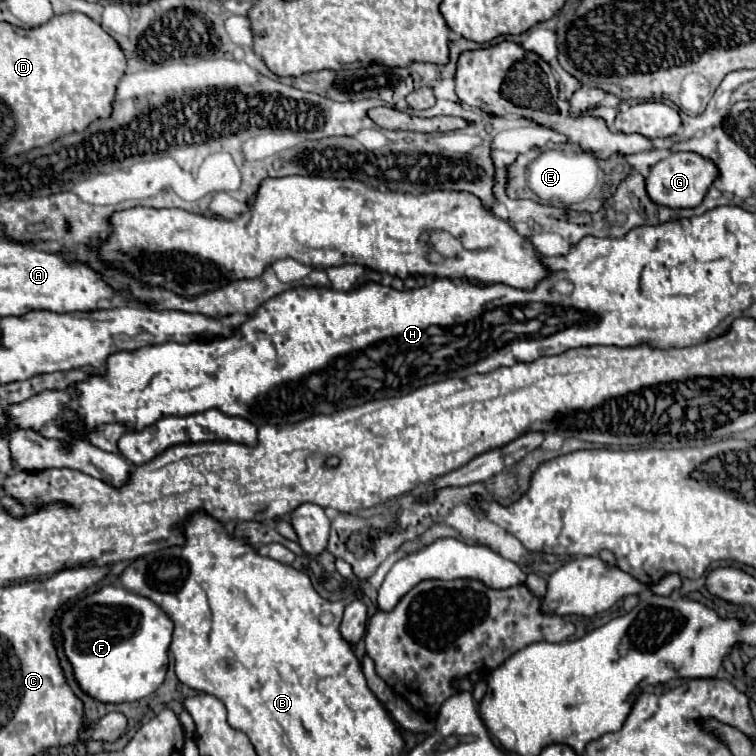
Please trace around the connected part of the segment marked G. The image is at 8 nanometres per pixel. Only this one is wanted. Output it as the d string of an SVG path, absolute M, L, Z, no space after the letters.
M675 152L675 154L669 154L665 160L659 160L655 166L651 166L649 176L645 178L645 188L649 198L659 206L695 208L705 198L715 176L717 176L715 164L705 160L703 156L695 152Z

